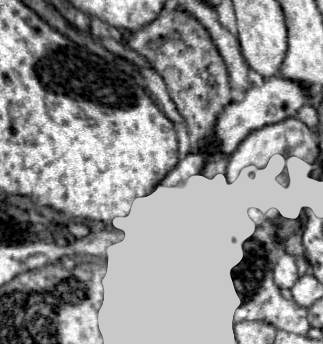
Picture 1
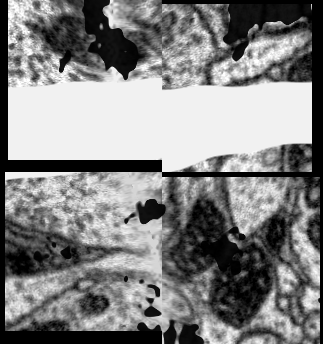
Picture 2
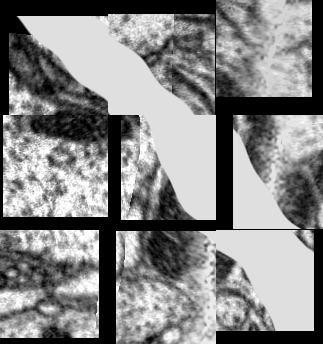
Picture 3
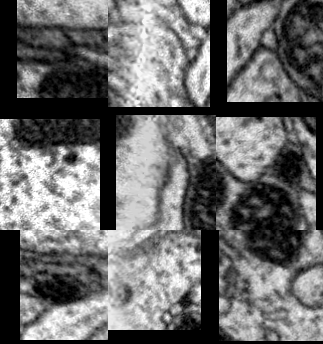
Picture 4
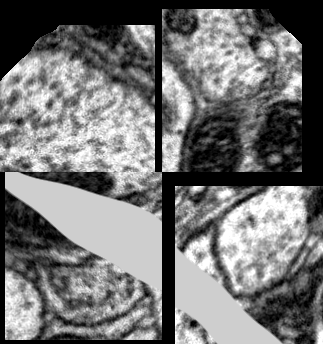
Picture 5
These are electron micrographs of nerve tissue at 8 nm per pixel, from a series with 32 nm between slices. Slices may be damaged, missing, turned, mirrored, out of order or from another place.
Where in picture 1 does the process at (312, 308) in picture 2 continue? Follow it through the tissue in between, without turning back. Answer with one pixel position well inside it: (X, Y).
(307, 290)

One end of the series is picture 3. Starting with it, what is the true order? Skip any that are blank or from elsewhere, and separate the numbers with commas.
3, 2, 4, 5, 1

